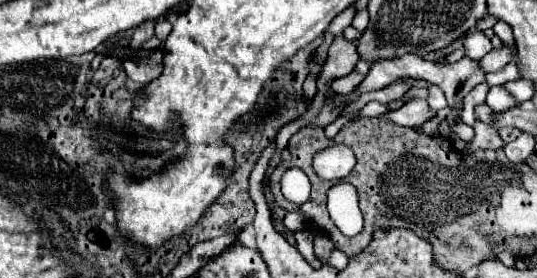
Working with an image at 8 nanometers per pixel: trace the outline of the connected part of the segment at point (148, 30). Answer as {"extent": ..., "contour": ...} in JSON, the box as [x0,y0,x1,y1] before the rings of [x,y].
{"extent":[130,20,156,52],"contour":[[[150,20],[150,22],[142,22],[142,26],[136,28],[136,32],[132,34],[132,40],[130,40],[130,48],[134,52],[138,52],[142,48],[142,44],[154,36],[154,24],[156,22]]]}

